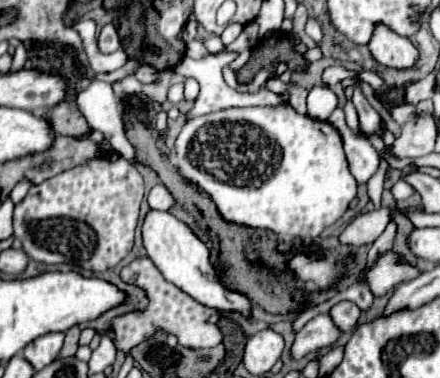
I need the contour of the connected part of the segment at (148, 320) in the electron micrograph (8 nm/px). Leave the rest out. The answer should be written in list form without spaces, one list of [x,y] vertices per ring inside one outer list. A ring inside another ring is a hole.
[[[137,257],[135,261],[131,261],[129,265],[125,265],[119,271],[119,277],[125,283],[131,283],[131,285],[143,289],[147,299],[149,299],[147,309],[129,311],[129,313],[113,319],[115,345],[123,353],[129,353],[141,341],[151,339],[153,333],[159,329],[167,335],[175,335],[177,343],[181,347],[189,347],[189,349],[209,349],[209,347],[214,347],[223,341],[221,329],[215,323],[209,323],[209,317],[215,315],[217,311],[201,305],[199,301],[195,301],[193,297],[189,297],[187,293],[177,289],[173,283],[163,279],[163,275],[159,273],[159,269],[153,265],[153,261],[149,257]]]

